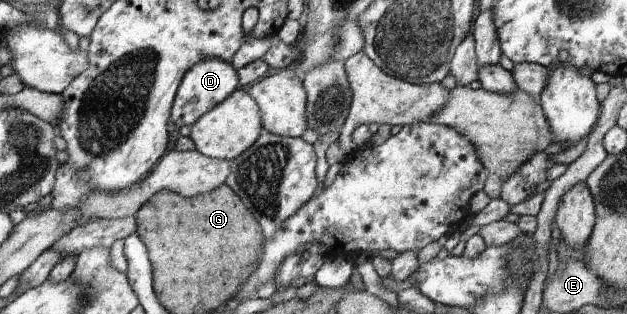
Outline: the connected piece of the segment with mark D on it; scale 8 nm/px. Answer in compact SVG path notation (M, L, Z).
M219 58L200 60L190 71L186 72L185 78L178 88L171 120L179 127L193 126L203 115L211 112L223 100L229 99L231 93L237 90L237 86L239 86L237 70L231 66L231 62L223 62Z

